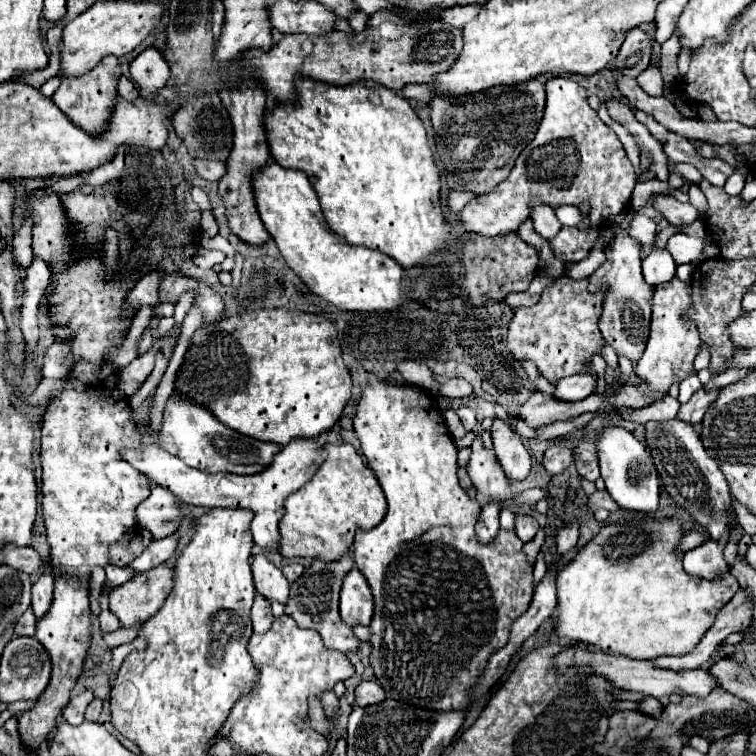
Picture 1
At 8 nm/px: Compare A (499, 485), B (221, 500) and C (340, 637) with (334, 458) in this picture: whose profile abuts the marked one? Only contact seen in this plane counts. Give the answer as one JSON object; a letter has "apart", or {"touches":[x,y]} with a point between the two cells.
{"A":"apart","B":{"touches":[298,490]},"C":{"touches":[333,561]}}

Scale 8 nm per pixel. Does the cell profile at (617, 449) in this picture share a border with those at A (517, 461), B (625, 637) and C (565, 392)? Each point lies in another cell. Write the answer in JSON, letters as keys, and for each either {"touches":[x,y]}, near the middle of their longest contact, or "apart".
{"A":"apart","B":{"touches":[640,511]},"C":"apart"}

